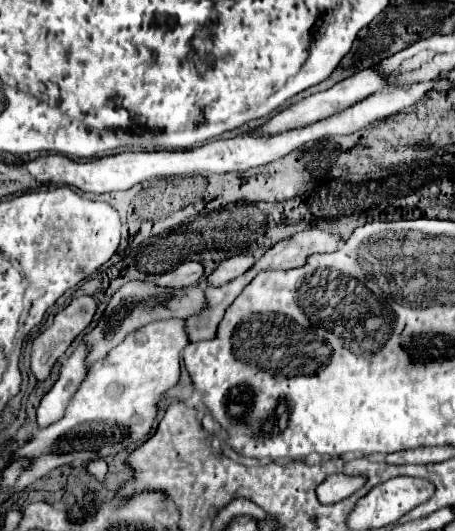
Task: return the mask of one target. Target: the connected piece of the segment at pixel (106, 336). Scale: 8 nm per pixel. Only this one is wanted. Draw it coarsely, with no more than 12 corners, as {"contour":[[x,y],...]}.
{"contour":[[129,281],[83,337],[87,369],[131,331],[207,307],[205,285]]}

